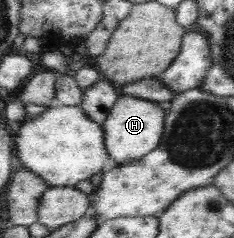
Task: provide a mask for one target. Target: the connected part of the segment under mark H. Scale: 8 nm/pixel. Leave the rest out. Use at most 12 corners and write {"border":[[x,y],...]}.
{"border":[[120,94],[103,124],[116,166],[163,139],[164,104]]}

